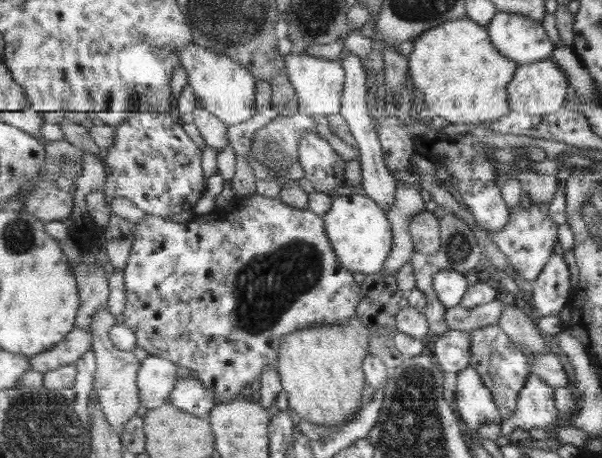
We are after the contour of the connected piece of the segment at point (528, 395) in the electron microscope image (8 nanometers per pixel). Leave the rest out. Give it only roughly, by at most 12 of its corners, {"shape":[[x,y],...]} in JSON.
{"shape":[[529,373],[513,414],[500,424],[514,428],[541,428],[553,438],[558,410],[554,388]]}

